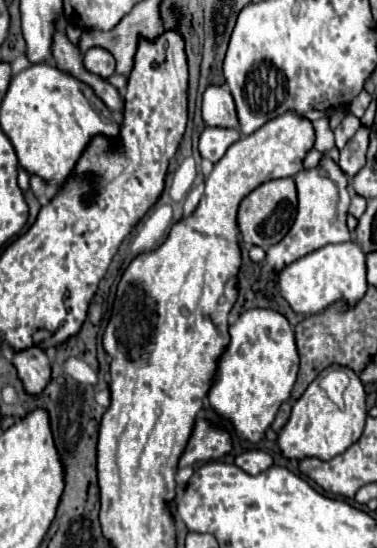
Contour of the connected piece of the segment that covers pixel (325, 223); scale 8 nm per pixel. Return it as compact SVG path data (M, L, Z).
M323 154L321 162L315 168L303 168L297 172L295 186L297 186L297 194L299 194L299 208L297 208L295 224L291 226L291 230L279 244L275 244L267 250L263 276L255 284L255 288L265 288L269 294L275 288L273 276L283 268L283 264L287 266L325 244L351 240L351 232L347 230L347 224L345 224L347 208L349 208L349 200L351 200L349 190L347 190L349 178L335 160L331 160L327 154Z

